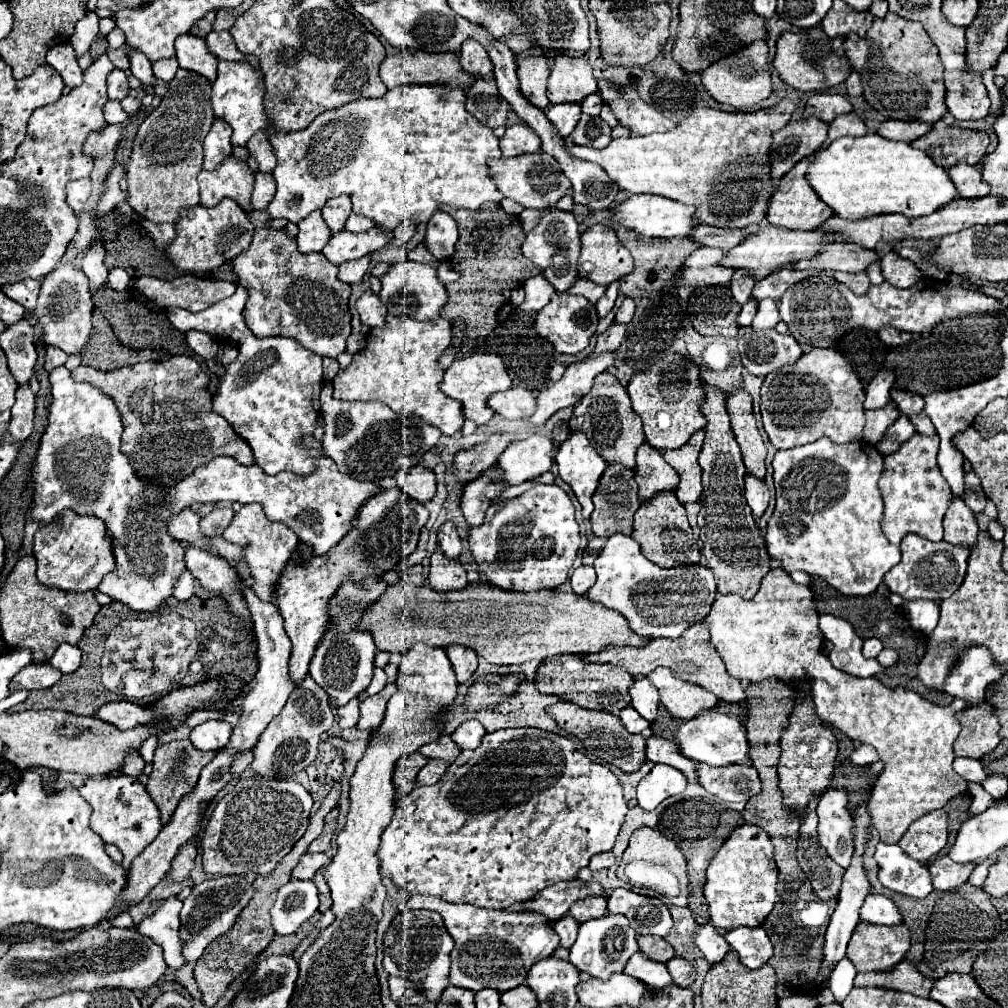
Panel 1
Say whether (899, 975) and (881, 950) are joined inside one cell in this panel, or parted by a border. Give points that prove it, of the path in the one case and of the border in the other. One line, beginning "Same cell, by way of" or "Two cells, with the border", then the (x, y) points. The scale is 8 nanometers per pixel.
Two cells, with the border (858, 972), (866, 973), (871, 971), (888, 971), (891, 970), (897, 963), (899, 963), (899, 961), (902, 961), (904, 958), (906, 958)

